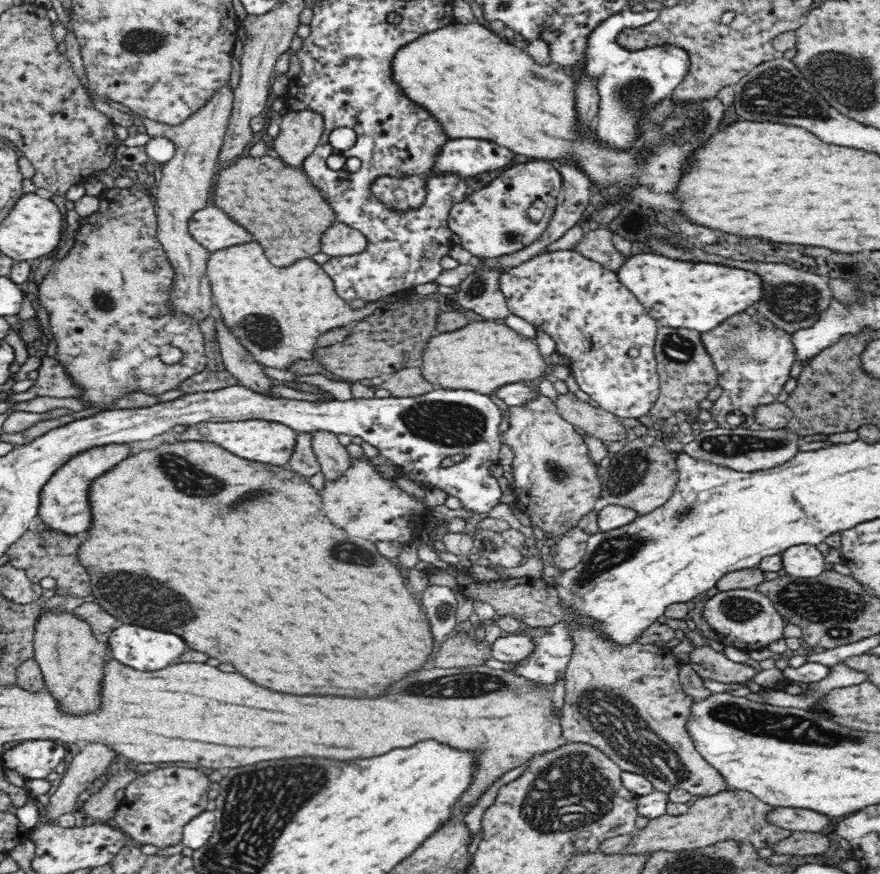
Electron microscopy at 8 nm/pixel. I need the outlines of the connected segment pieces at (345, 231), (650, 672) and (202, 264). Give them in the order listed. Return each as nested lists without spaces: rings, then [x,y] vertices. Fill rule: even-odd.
[[[338,221],[328,225],[320,238],[322,254],[330,257],[358,254],[365,246],[366,237],[359,230]]]
[[[578,628],[572,630],[572,637],[574,637],[574,652],[570,658],[566,672],[565,672],[565,700],[564,710],[562,710],[562,720],[560,720],[560,730],[562,730],[562,738],[566,742],[580,742],[590,744],[602,750],[623,772],[638,774],[648,780],[652,784],[654,791],[670,793],[679,789],[686,790],[691,795],[698,794],[698,796],[710,796],[722,791],[728,791],[724,786],[724,780],[720,780],[720,774],[716,774],[716,770],[712,770],[712,766],[708,766],[700,754],[696,751],[692,739],[685,729],[685,722],[688,718],[690,705],[694,698],[685,695],[682,692],[678,680],[678,670],[682,664],[678,663],[676,657],[669,647],[657,647],[650,643],[636,643],[630,646],[619,646],[619,644],[612,644],[609,640],[604,640],[595,630],[591,628]]]
[[[67,33],[64,41],[67,48],[66,58],[70,61],[70,65],[72,65],[80,84],[98,112],[107,116],[114,125],[122,124],[122,126],[126,126],[128,122],[135,122],[133,131],[136,129],[142,130],[150,138],[167,138],[175,146],[174,156],[168,162],[165,162],[163,166],[158,166],[161,168],[161,178],[155,202],[157,239],[163,246],[163,251],[170,265],[174,268],[172,292],[168,296],[170,307],[167,308],[167,312],[169,312],[170,316],[179,316],[181,314],[196,321],[202,321],[215,312],[210,283],[208,283],[206,277],[206,262],[208,262],[210,252],[188,234],[186,225],[191,221],[192,213],[206,206],[208,192],[212,188],[212,178],[214,178],[214,174],[217,174],[220,167],[218,158],[224,135],[228,124],[230,124],[233,108],[233,88],[230,85],[230,79],[222,86],[216,87],[215,93],[212,93],[212,96],[196,112],[193,112],[190,117],[180,124],[169,125],[148,117],[138,118],[134,113],[128,114],[128,112],[113,108],[106,102],[104,97],[96,94],[96,91],[90,87],[76,37],[73,33]]]

